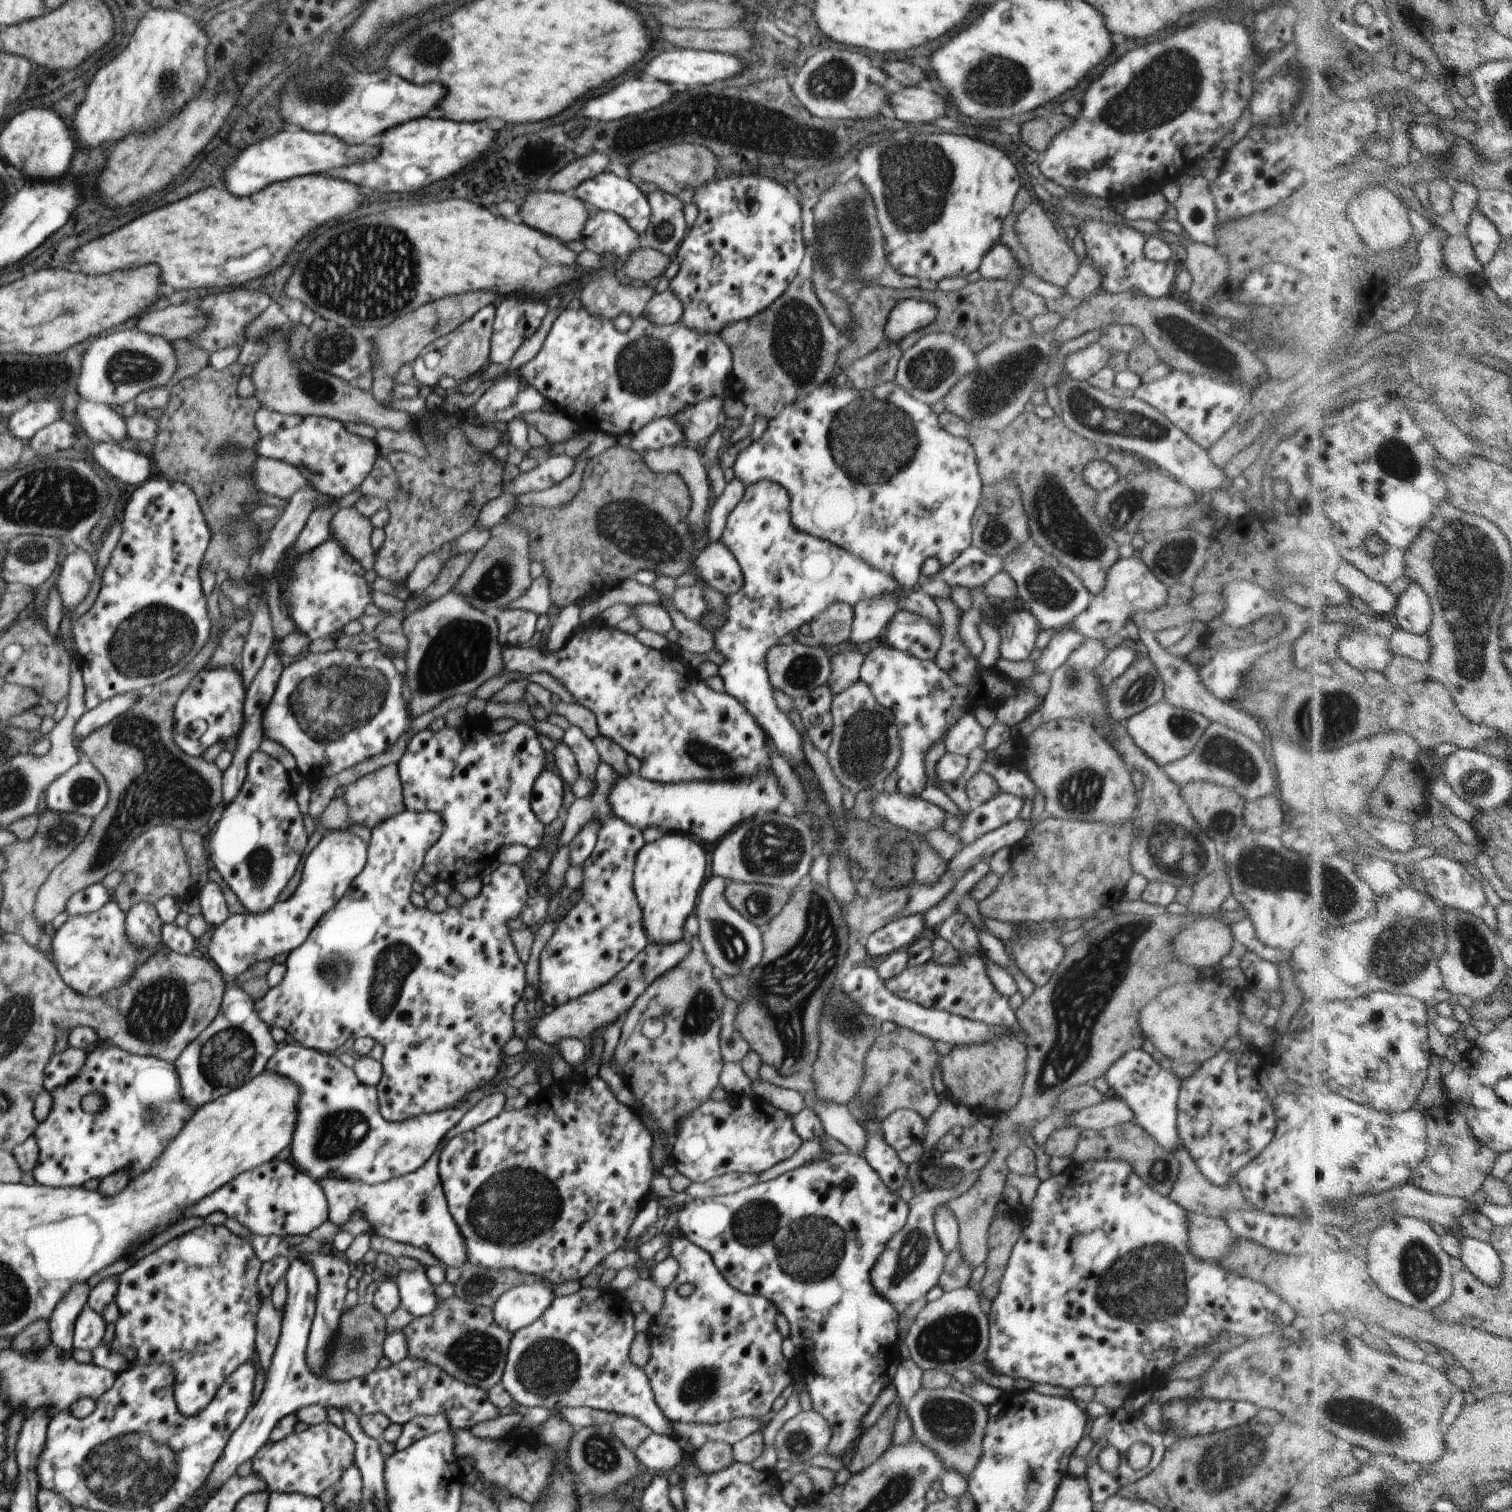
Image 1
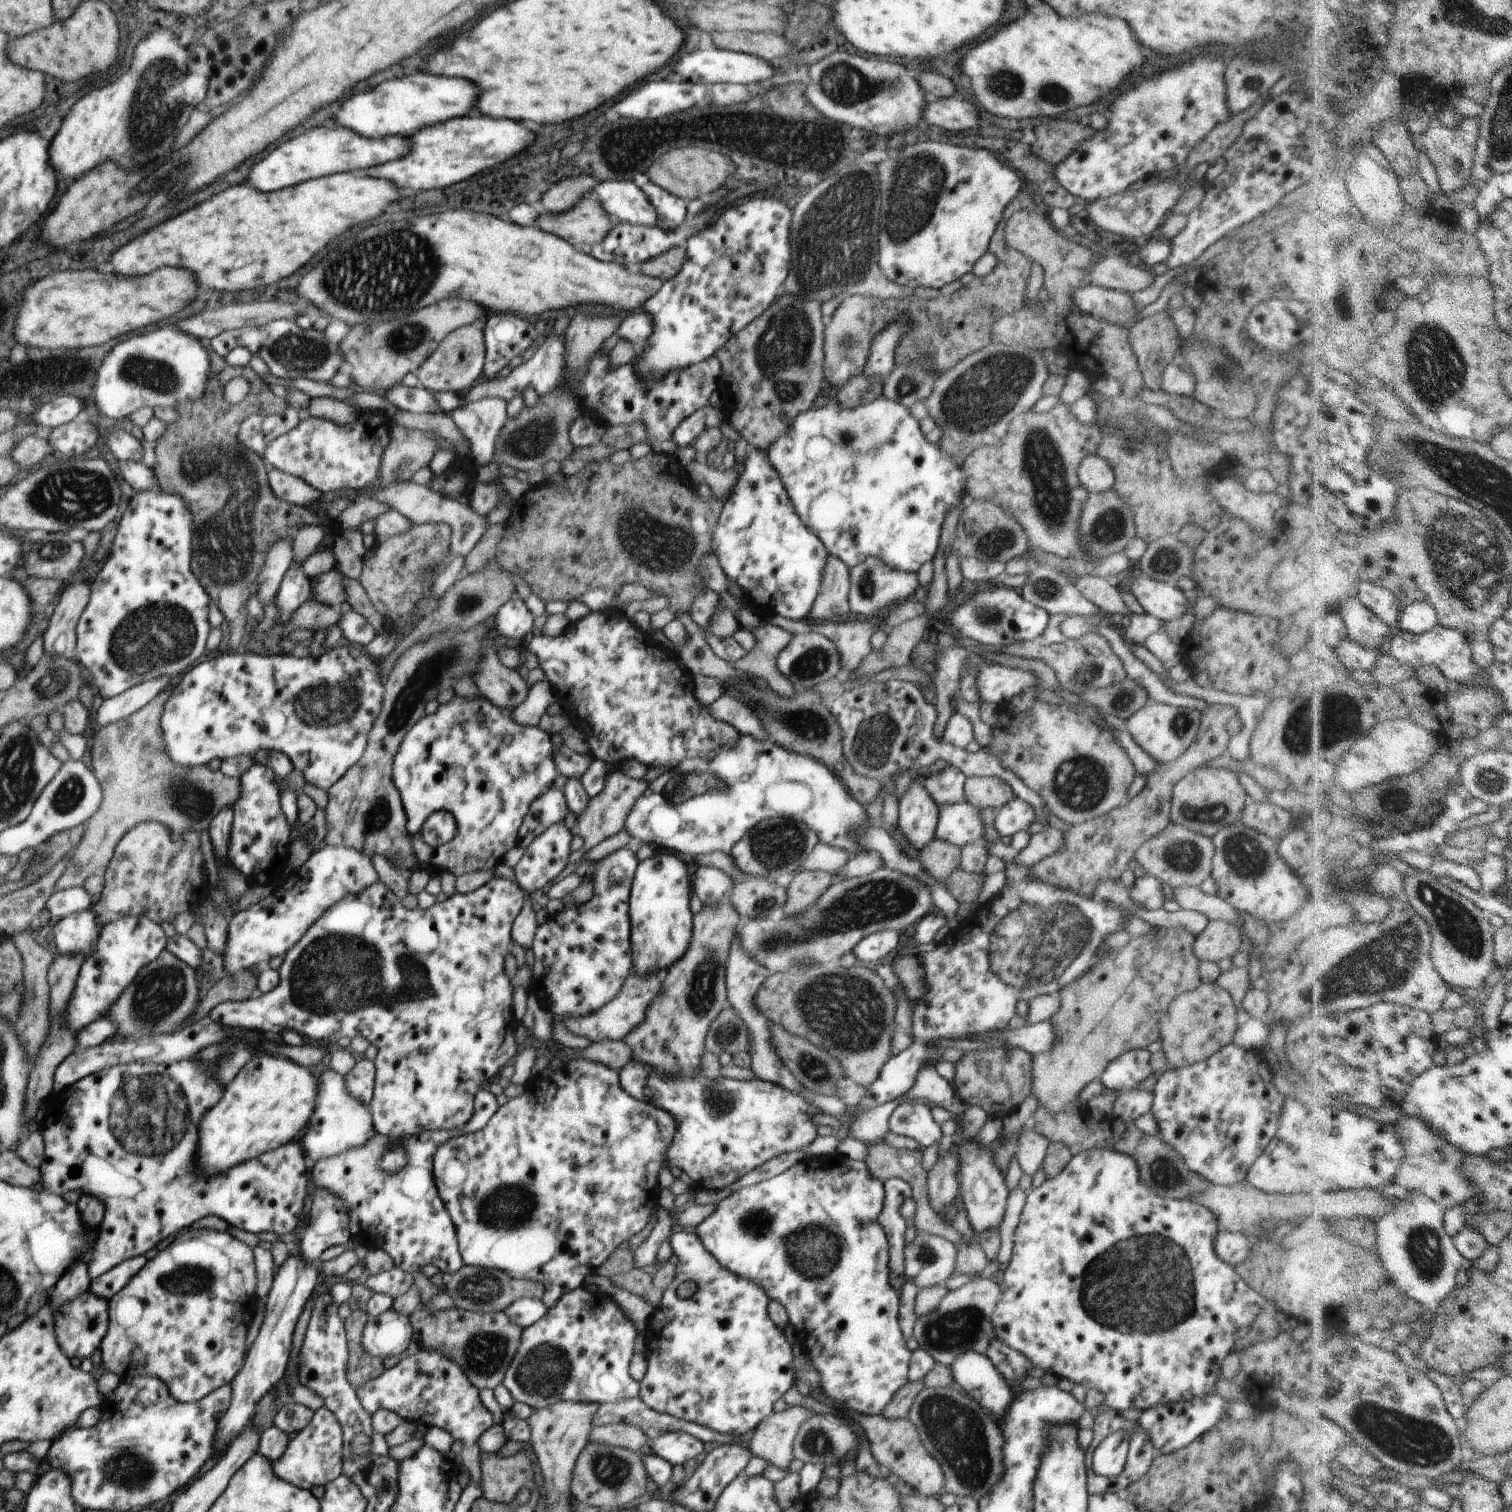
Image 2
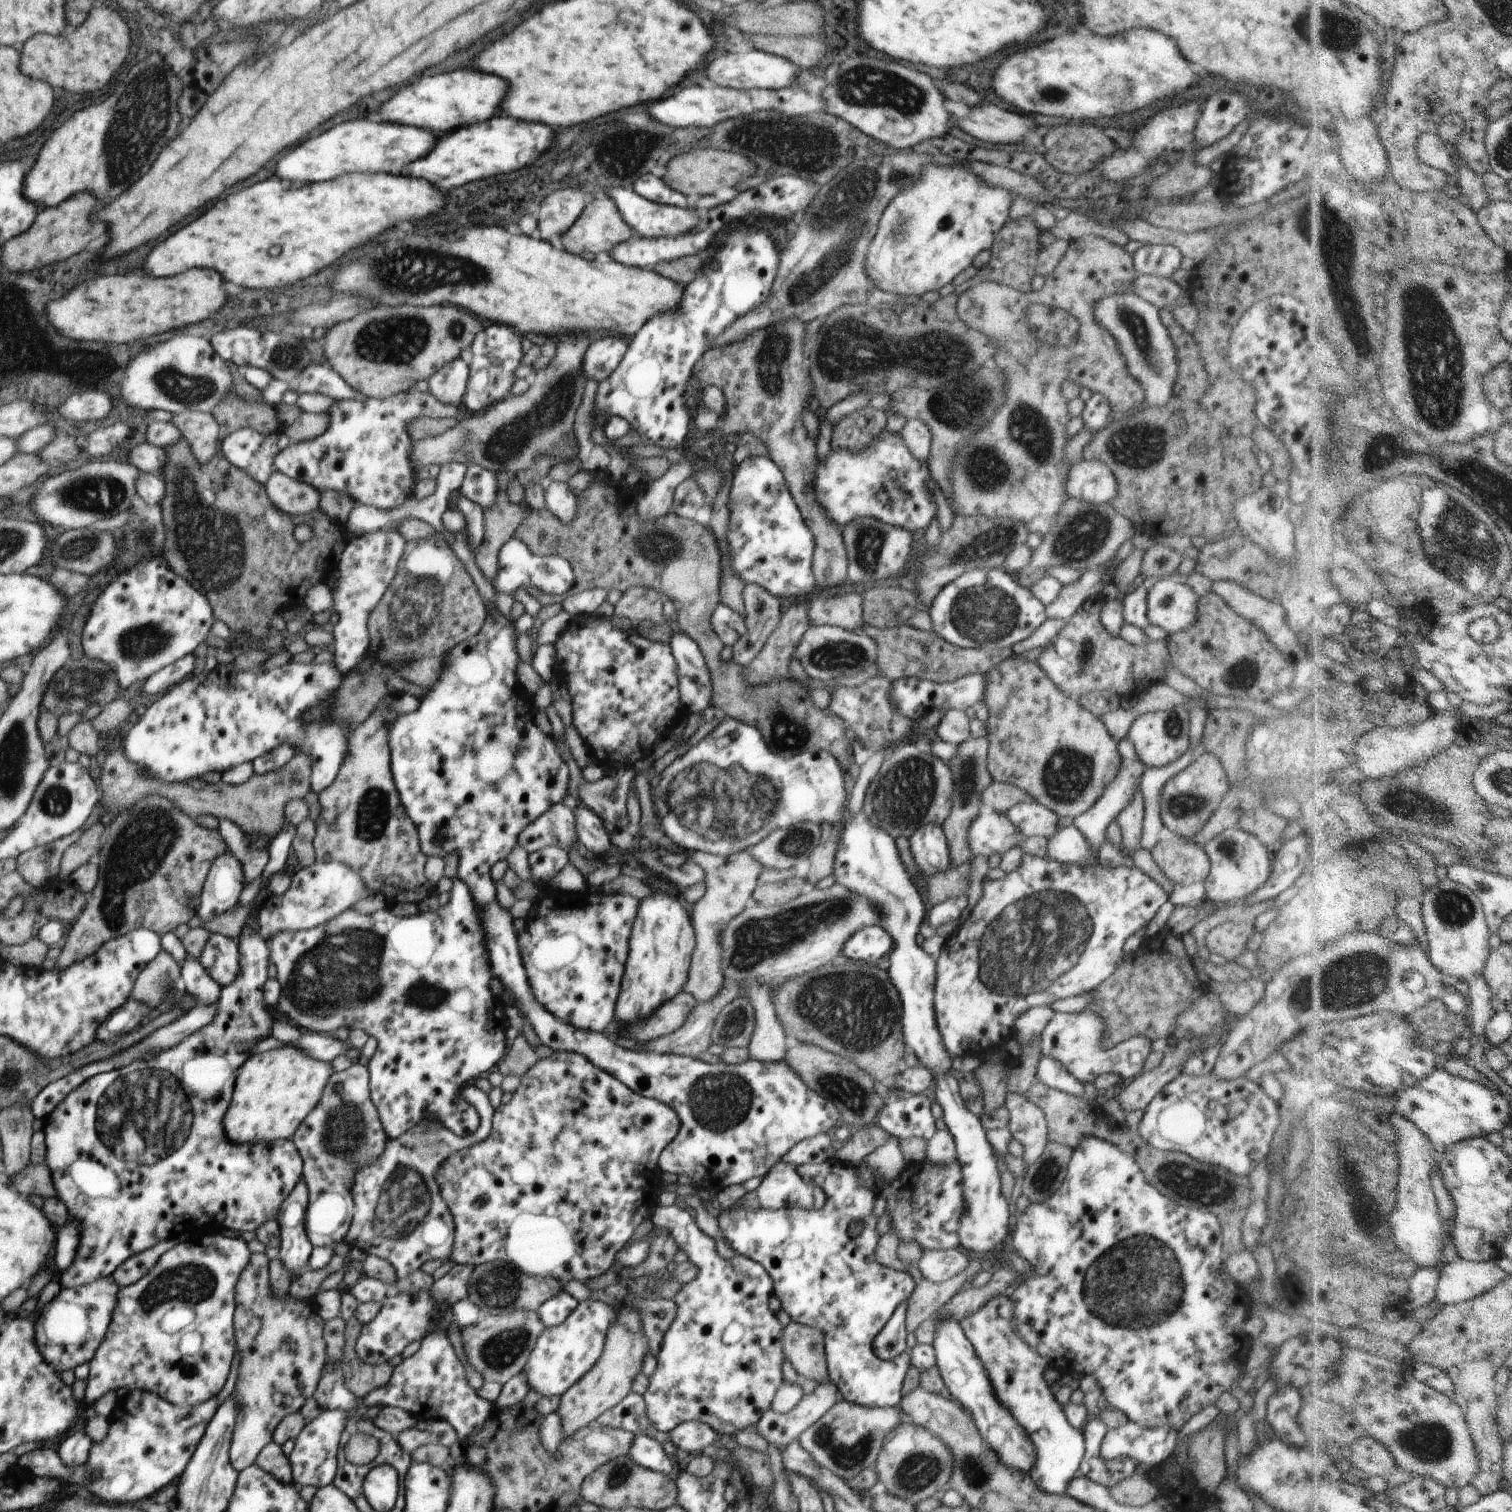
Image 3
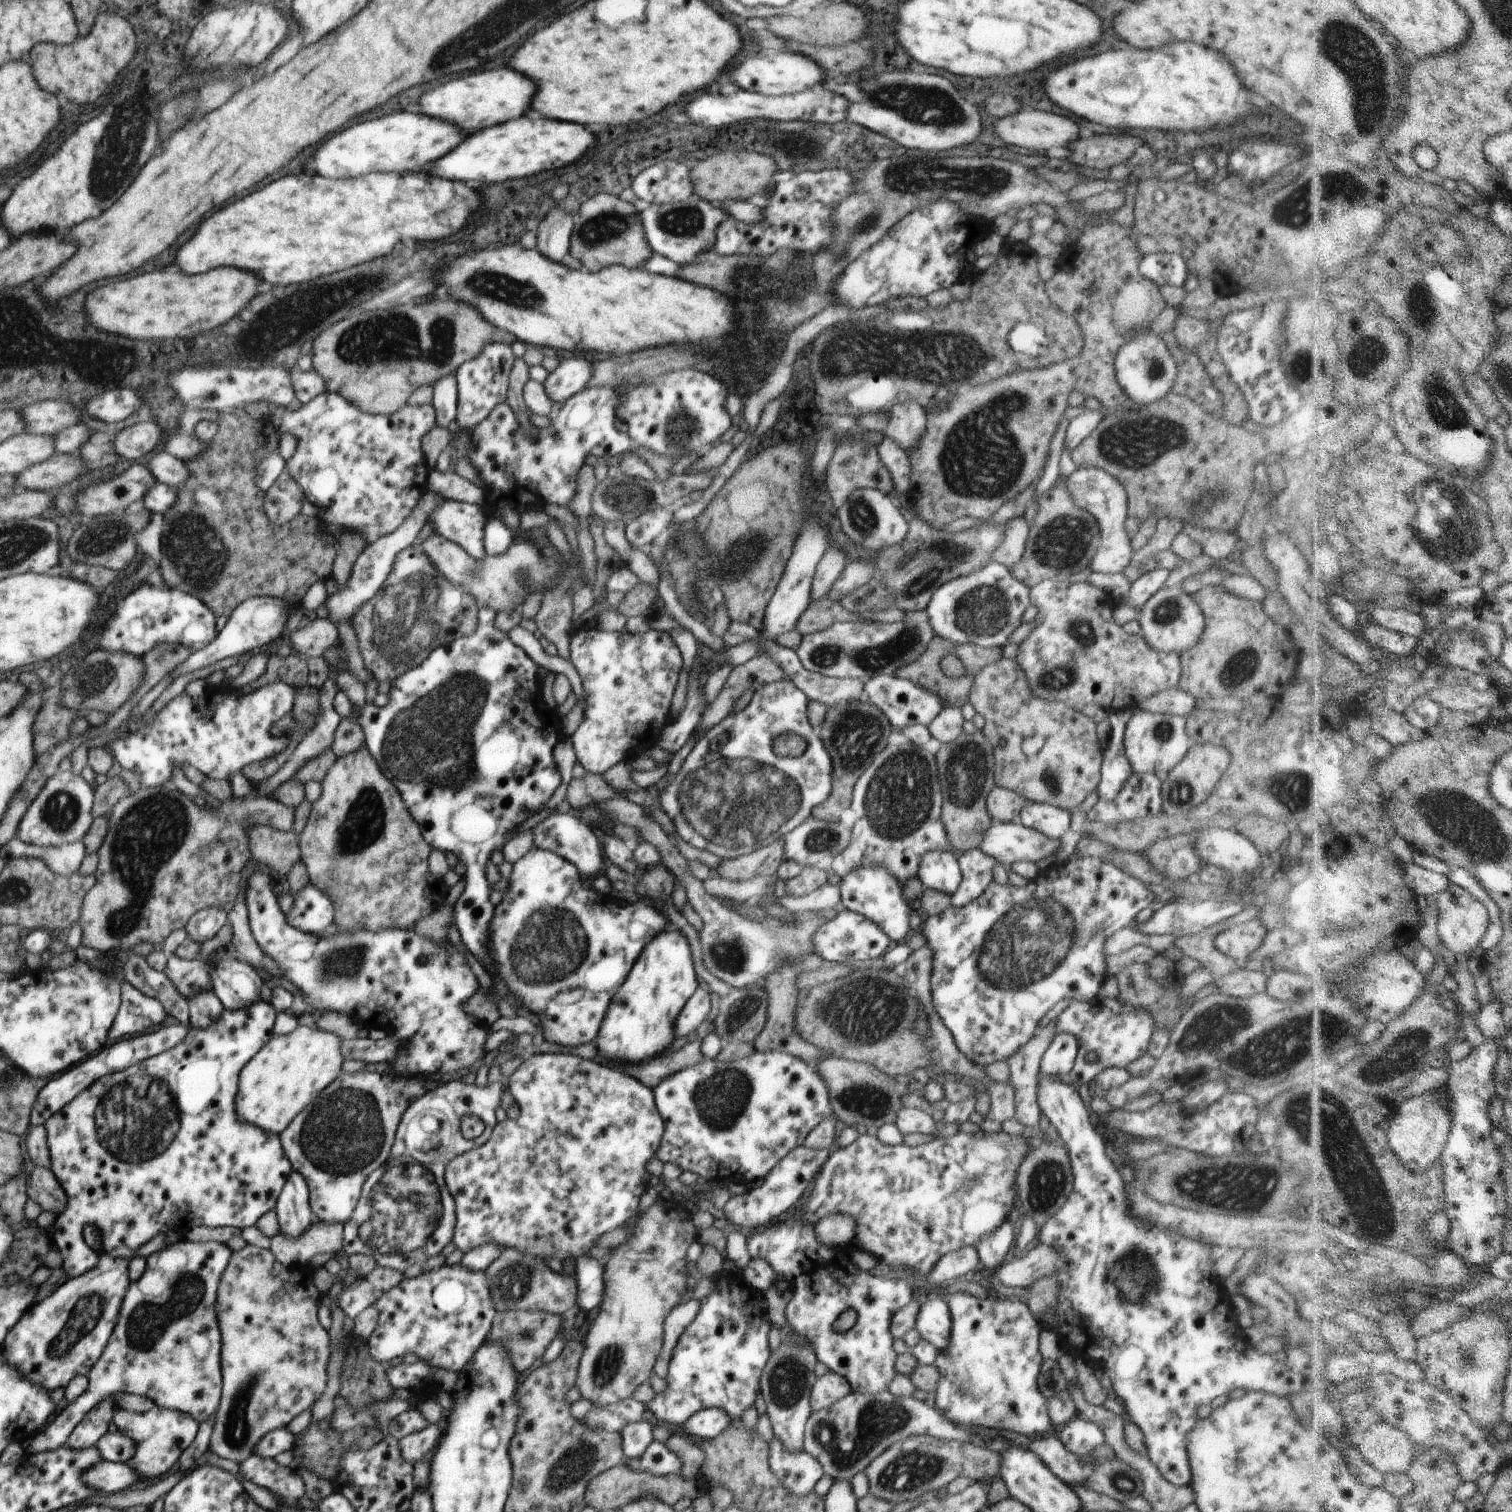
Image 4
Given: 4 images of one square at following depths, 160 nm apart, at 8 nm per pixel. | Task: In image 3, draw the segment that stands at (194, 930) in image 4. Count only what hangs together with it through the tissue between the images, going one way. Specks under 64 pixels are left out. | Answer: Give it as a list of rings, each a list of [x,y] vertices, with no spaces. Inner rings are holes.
[[[228,850],[226,853],[221,852],[207,874],[195,916],[202,922],[208,922],[214,916],[232,910],[243,888],[240,861]]]

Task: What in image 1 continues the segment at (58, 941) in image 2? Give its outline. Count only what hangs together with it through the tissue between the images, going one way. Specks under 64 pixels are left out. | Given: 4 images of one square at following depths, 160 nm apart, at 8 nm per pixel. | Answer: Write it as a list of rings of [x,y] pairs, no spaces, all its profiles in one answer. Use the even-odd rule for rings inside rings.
[[[110,899],[100,910],[85,914],[68,917],[66,922],[58,930],[50,930],[52,935],[52,948],[49,955],[60,976],[69,984],[76,992],[82,996],[95,997],[110,989],[118,988],[123,982],[126,982],[135,970],[146,961],[156,951],[146,951],[138,949],[127,940],[125,935],[125,912]]]

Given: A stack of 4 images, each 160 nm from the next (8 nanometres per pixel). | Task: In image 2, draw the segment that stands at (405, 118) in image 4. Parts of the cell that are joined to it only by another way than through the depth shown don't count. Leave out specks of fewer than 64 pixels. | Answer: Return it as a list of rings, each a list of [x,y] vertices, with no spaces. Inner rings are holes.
[[[342,126],[338,128],[314,128],[310,132],[304,132],[302,136],[292,138],[290,142],[280,144],[268,158],[260,160],[250,170],[250,182],[256,186],[256,190],[280,190],[288,188],[312,178],[330,176],[334,172],[348,172],[348,170],[368,170],[372,166],[378,166],[410,154],[413,144],[408,137],[400,135],[388,135],[382,138],[368,138],[361,134],[354,134],[354,130],[346,130]]]

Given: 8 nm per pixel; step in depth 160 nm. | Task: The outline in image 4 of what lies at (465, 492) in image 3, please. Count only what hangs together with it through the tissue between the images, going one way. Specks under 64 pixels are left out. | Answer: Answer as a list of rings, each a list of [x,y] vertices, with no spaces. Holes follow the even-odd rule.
[[[426,490],[426,494],[414,507],[412,514],[394,532],[379,538],[373,546],[368,545],[364,548],[353,566],[351,578],[348,580],[346,588],[335,592],[326,602],[330,620],[335,622],[336,619],[347,618],[351,622],[353,614],[360,606],[365,605],[366,601],[369,601],[376,592],[379,592],[382,583],[391,573],[397,554],[411,546],[421,528],[427,523],[428,515],[433,511],[433,506],[436,508],[444,501],[448,500],[434,495],[430,490]]]

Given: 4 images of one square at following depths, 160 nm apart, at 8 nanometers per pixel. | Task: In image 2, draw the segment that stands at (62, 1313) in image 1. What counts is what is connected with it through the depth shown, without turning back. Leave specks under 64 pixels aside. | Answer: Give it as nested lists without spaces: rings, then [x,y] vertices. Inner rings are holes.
[[[87,1259],[76,1261],[68,1272],[64,1272],[64,1276],[58,1280],[58,1284],[54,1286],[54,1294],[50,1294],[50,1300],[54,1314],[57,1308],[65,1302],[76,1298],[82,1291],[89,1290],[91,1278],[87,1269]]]

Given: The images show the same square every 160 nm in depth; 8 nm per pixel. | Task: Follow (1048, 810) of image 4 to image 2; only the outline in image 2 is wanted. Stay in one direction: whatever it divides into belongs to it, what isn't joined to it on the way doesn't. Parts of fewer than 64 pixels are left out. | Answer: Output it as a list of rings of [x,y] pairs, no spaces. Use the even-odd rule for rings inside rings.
[[[1016,798],[1002,807],[993,823],[1001,836],[1014,836],[1017,832],[1027,831],[1036,820],[1034,807],[1029,802]]]

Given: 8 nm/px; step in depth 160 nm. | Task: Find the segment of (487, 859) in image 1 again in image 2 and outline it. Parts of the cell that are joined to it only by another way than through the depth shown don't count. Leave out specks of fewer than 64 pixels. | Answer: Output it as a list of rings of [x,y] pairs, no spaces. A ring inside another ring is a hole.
[[[478,692],[474,696],[468,698],[455,694],[446,704],[439,704],[438,708],[430,714],[425,714],[410,730],[404,735],[397,753],[393,760],[393,777],[392,780],[401,796],[401,801],[406,811],[407,831],[411,837],[413,850],[421,868],[427,869],[430,874],[443,874],[444,872],[452,872],[456,877],[464,873],[469,873],[478,869],[494,869],[498,862],[502,861],[511,848],[517,846],[518,831],[524,817],[526,816],[530,805],[541,794],[549,791],[558,776],[558,768],[554,760],[555,745],[552,743],[552,737],[547,732],[541,730],[538,726],[521,725],[513,719],[514,711],[510,707],[500,708],[492,704],[482,693]],[[436,811],[450,811],[454,816],[457,824],[457,833],[453,841],[445,845],[437,845],[431,847],[426,844],[421,837],[421,828],[424,821]]]

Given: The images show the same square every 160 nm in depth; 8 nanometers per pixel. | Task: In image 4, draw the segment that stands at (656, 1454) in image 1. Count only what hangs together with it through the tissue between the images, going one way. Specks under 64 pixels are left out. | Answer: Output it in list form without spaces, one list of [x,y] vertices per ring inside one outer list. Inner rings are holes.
[[[710,1407],[695,1412],[685,1423],[688,1435],[711,1439],[718,1436],[732,1422],[725,1410]]]

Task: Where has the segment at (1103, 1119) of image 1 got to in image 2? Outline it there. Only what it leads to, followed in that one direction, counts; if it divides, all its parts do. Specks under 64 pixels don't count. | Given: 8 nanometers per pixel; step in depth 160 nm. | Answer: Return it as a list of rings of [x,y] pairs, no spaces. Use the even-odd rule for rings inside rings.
[[[1132,1089],[1120,1093],[1114,1103],[1112,1115],[1125,1122],[1133,1122],[1141,1116],[1151,1112],[1153,1105],[1153,1091]]]

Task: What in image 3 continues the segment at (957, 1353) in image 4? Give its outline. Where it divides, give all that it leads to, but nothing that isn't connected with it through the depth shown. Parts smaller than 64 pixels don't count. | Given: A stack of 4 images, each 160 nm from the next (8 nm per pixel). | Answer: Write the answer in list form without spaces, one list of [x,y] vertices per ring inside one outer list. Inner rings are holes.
[[[998,1295],[990,1299],[980,1310],[969,1315],[964,1315],[959,1320],[964,1334],[973,1346],[978,1359],[982,1361],[983,1368],[990,1381],[993,1396],[997,1401],[1010,1412],[1010,1416],[1024,1426],[1028,1436],[1032,1438],[1036,1452],[1038,1452],[1038,1462],[1030,1472],[1032,1480],[1047,1493],[1057,1495],[1068,1495],[1068,1483],[1079,1474],[1080,1461],[1085,1453],[1085,1440],[1082,1431],[1074,1428],[1064,1416],[1062,1406],[1056,1402],[1050,1383],[1044,1379],[1044,1369],[1050,1366],[1050,1361],[1044,1358],[1034,1347],[1031,1347],[1015,1329],[1015,1306],[1006,1295]]]

